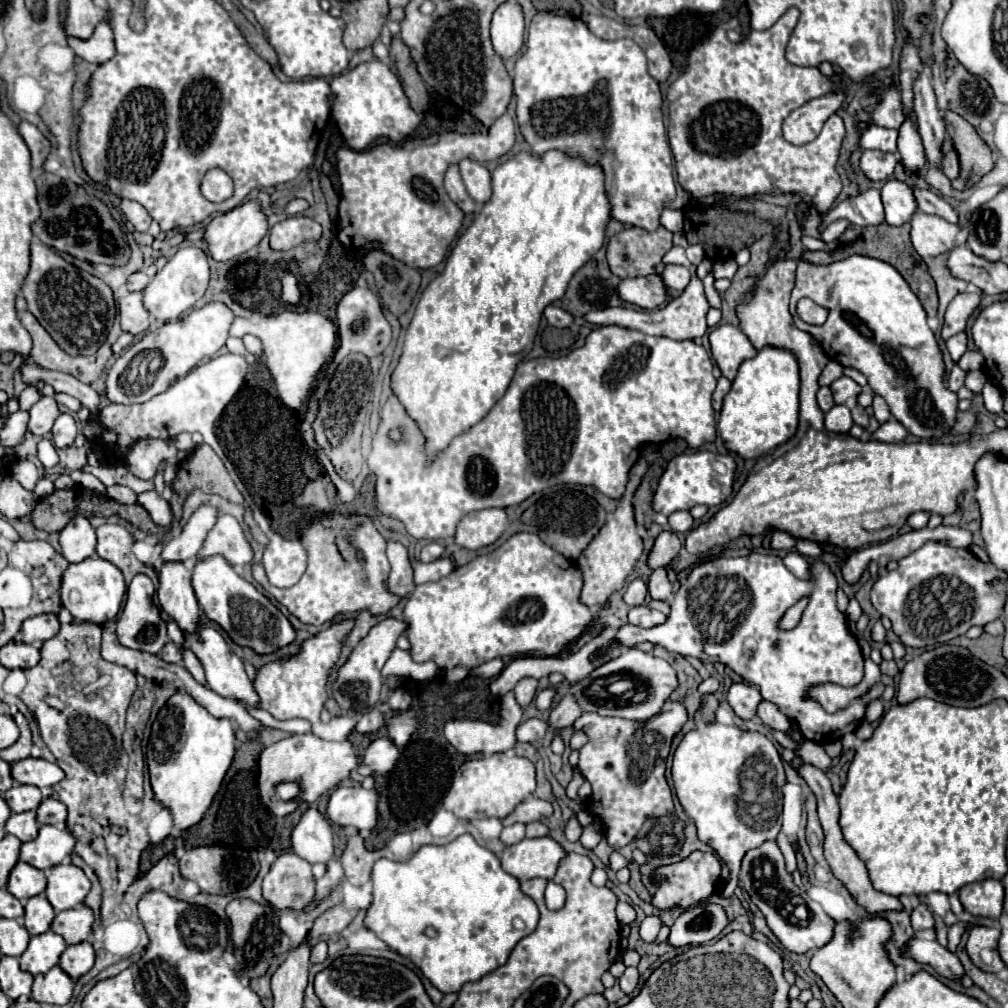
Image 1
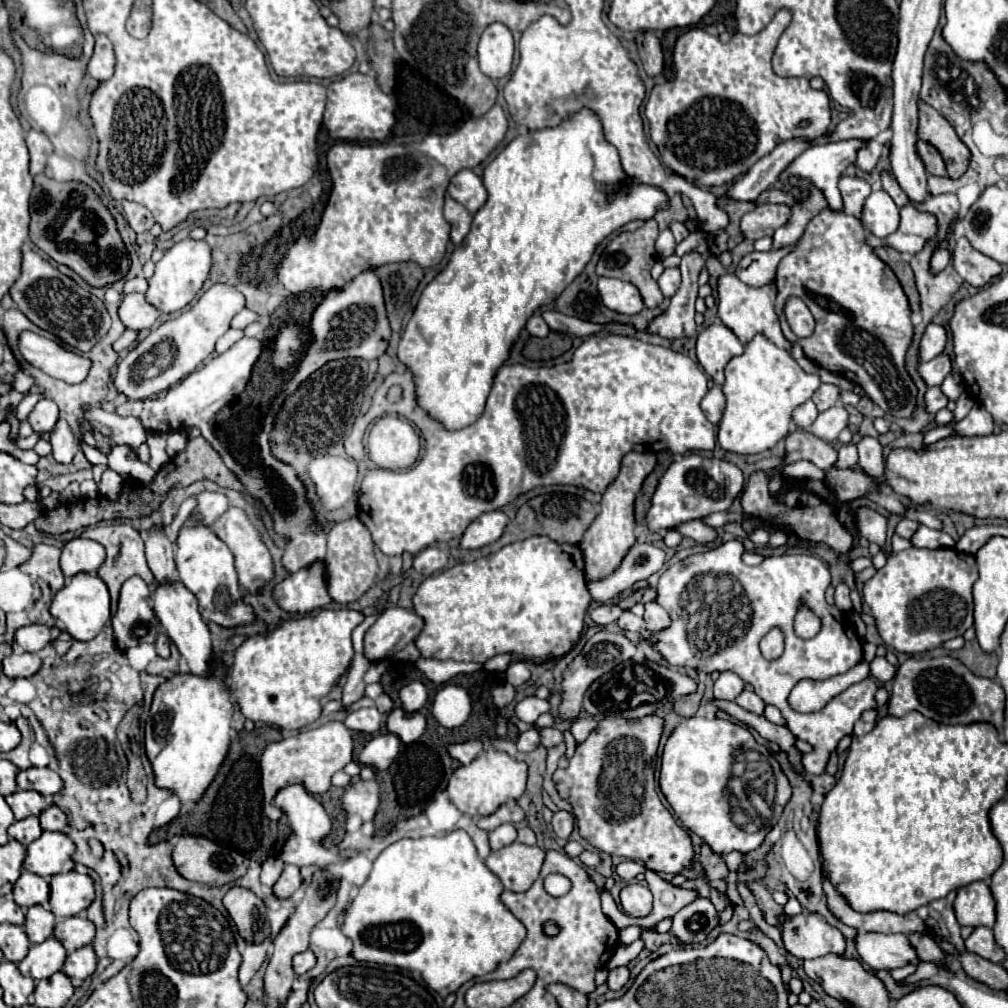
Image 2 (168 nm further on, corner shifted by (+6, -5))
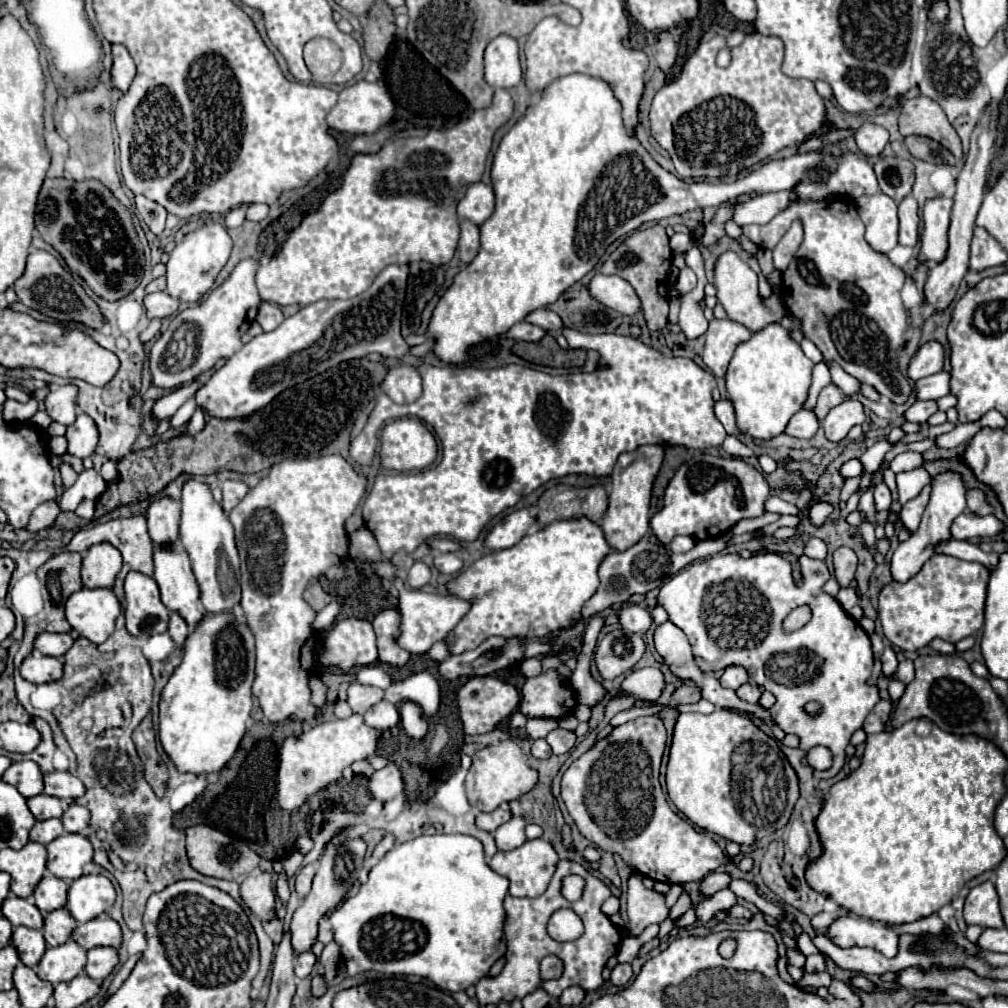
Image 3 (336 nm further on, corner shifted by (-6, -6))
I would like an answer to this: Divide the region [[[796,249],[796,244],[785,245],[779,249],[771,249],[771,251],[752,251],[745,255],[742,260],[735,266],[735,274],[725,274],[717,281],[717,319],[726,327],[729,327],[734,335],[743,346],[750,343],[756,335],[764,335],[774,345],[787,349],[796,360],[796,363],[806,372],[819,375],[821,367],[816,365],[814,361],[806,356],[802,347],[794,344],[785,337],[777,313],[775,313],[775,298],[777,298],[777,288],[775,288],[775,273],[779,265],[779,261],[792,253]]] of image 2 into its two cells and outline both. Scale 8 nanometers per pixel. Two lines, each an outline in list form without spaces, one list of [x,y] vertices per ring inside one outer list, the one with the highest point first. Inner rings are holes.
[[[796,244],[785,245],[779,249],[772,248],[771,251],[765,252],[752,251],[742,258],[737,267],[735,266],[736,277],[752,287],[766,285],[775,278],[779,261],[794,249]]]
[[[725,274],[720,277],[717,283],[718,287],[715,294],[718,306],[717,319],[734,332],[734,335],[738,337],[743,346],[750,343],[756,335],[764,335],[774,345],[787,349],[792,358],[806,373],[819,375],[821,367],[806,356],[800,345],[788,340],[781,329],[781,323],[777,318],[777,313],[775,313],[775,298],[777,298],[775,278],[772,278],[770,283],[766,283],[761,287],[752,287],[752,285],[740,281],[736,274]]]

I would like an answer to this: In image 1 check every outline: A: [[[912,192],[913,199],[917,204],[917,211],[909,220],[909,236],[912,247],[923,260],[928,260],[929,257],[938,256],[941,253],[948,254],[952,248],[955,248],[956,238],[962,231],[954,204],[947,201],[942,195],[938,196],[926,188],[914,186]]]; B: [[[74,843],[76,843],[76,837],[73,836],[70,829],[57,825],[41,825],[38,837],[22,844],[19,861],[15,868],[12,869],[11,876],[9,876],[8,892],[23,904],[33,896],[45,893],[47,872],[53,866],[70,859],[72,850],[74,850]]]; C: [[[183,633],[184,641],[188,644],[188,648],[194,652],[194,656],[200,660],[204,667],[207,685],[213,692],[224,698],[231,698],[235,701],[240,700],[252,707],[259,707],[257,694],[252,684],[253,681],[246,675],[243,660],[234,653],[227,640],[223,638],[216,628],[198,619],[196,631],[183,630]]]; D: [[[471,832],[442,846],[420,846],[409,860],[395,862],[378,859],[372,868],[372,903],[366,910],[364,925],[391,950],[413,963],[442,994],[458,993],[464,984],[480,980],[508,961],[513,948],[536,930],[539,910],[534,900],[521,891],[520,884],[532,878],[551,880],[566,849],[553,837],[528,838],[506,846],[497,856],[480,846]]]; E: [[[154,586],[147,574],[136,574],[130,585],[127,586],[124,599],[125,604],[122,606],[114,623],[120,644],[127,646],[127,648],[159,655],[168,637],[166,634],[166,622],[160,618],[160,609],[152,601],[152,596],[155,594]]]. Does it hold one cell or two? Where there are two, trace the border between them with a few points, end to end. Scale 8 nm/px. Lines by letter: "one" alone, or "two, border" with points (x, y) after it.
A: two, border (917, 211), (940, 215), (952, 223), (958, 223)
B: two, border (19, 861), (25, 861), (46, 872)
C: one
D: two, border (498, 856), (499, 864), (521, 882)
E: one

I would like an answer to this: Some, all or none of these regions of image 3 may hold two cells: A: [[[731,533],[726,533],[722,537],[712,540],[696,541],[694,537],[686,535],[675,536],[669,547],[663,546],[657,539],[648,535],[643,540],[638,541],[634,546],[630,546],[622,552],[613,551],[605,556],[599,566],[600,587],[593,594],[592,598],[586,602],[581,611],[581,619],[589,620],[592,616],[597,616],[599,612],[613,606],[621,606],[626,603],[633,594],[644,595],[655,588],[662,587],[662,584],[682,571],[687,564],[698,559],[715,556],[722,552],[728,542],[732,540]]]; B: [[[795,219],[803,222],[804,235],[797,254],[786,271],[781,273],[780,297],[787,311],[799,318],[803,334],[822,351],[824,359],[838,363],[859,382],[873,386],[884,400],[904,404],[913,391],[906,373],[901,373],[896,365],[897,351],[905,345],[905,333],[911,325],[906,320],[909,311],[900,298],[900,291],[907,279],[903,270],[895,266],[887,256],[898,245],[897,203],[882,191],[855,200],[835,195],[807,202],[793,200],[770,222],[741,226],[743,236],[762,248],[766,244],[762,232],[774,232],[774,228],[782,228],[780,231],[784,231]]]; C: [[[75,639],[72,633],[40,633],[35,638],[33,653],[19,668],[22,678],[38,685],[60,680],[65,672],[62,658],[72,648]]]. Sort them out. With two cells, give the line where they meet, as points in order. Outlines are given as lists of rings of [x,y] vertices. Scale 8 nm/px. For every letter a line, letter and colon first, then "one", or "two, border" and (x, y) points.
A: two, border (697, 541), (689, 550), (684, 552), (676, 553), (668, 549)
B: two, border (854, 200), (857, 214), (864, 224), (865, 241), (876, 251), (886, 255)
C: two, border (34, 650), (48, 655), (61, 658)

